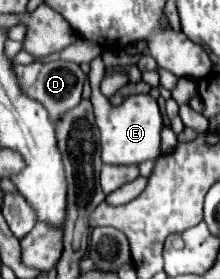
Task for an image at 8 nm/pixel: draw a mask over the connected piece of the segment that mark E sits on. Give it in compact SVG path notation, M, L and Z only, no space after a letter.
M101 56L90 62L88 78L91 86L91 104L97 128L101 132L101 160L103 164L119 164L119 166L139 166L147 160L157 160L161 156L161 130L163 118L149 94L129 96L121 106L111 106L109 100L100 92L100 83L105 76L106 67Z

